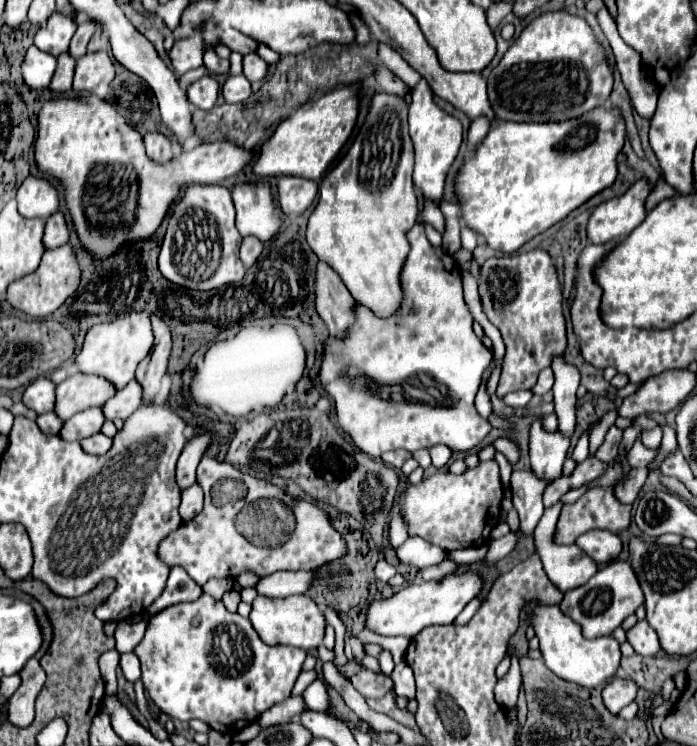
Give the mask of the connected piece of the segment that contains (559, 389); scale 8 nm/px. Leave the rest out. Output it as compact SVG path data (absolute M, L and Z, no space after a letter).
M556 358L552 362L552 370L556 376L554 382L554 412L558 416L558 432L566 438L574 434L576 428L576 388L580 382L578 370L564 362L564 358Z

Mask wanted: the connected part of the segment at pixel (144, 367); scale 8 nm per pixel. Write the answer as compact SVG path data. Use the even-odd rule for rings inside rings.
M152 318L152 330L154 330L154 346L152 346L148 358L136 370L136 380L142 386L144 404L148 404L156 398L156 394L160 390L160 382L166 374L168 358L170 358L170 350L172 350L168 326L162 320Z

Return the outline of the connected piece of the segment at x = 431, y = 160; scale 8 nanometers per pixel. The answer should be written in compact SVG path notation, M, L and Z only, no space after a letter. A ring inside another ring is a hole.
M420 78L416 88L412 88L410 96L412 96L412 104L410 104L410 112L408 112L408 122L410 122L410 138L412 138L414 150L416 150L414 186L426 198L441 199L446 172L452 166L452 162L458 154L460 142L462 142L462 124L458 118L452 118L450 114L446 114L442 108L436 106L434 94L428 88L428 82L424 78Z

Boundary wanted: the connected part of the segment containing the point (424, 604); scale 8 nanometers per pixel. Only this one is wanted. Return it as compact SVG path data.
M460 574L460 576L446 576L438 582L422 582L422 584L408 584L400 592L392 594L390 598L372 600L366 608L366 630L372 630L380 636L404 636L414 638L418 632L432 624L452 624L452 620L462 612L462 608L478 596L482 588L482 578L474 574Z

